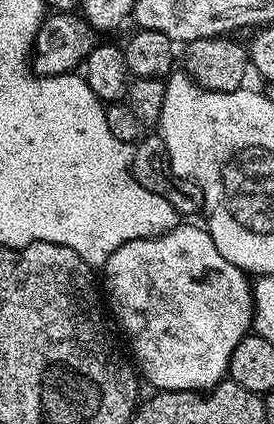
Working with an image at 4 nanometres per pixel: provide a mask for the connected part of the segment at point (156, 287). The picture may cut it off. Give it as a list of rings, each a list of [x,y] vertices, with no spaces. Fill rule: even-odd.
[[[183,222],[170,232],[155,239],[137,240],[125,242],[119,249],[113,251],[106,264],[101,268],[101,272],[107,275],[107,292],[105,288],[105,300],[115,311],[117,319],[123,323],[123,328],[127,331],[127,340],[131,343],[131,352],[135,355],[135,360],[139,363],[139,368],[143,371],[143,376],[152,384],[152,389],[164,392],[198,392],[200,390],[210,390],[227,376],[227,367],[231,361],[231,355],[236,346],[252,331],[252,320],[254,318],[254,294],[252,292],[252,281],[248,273],[242,272],[233,262],[225,262],[221,258],[221,250],[213,246],[213,238],[207,233],[206,227],[199,228],[195,222]]]

